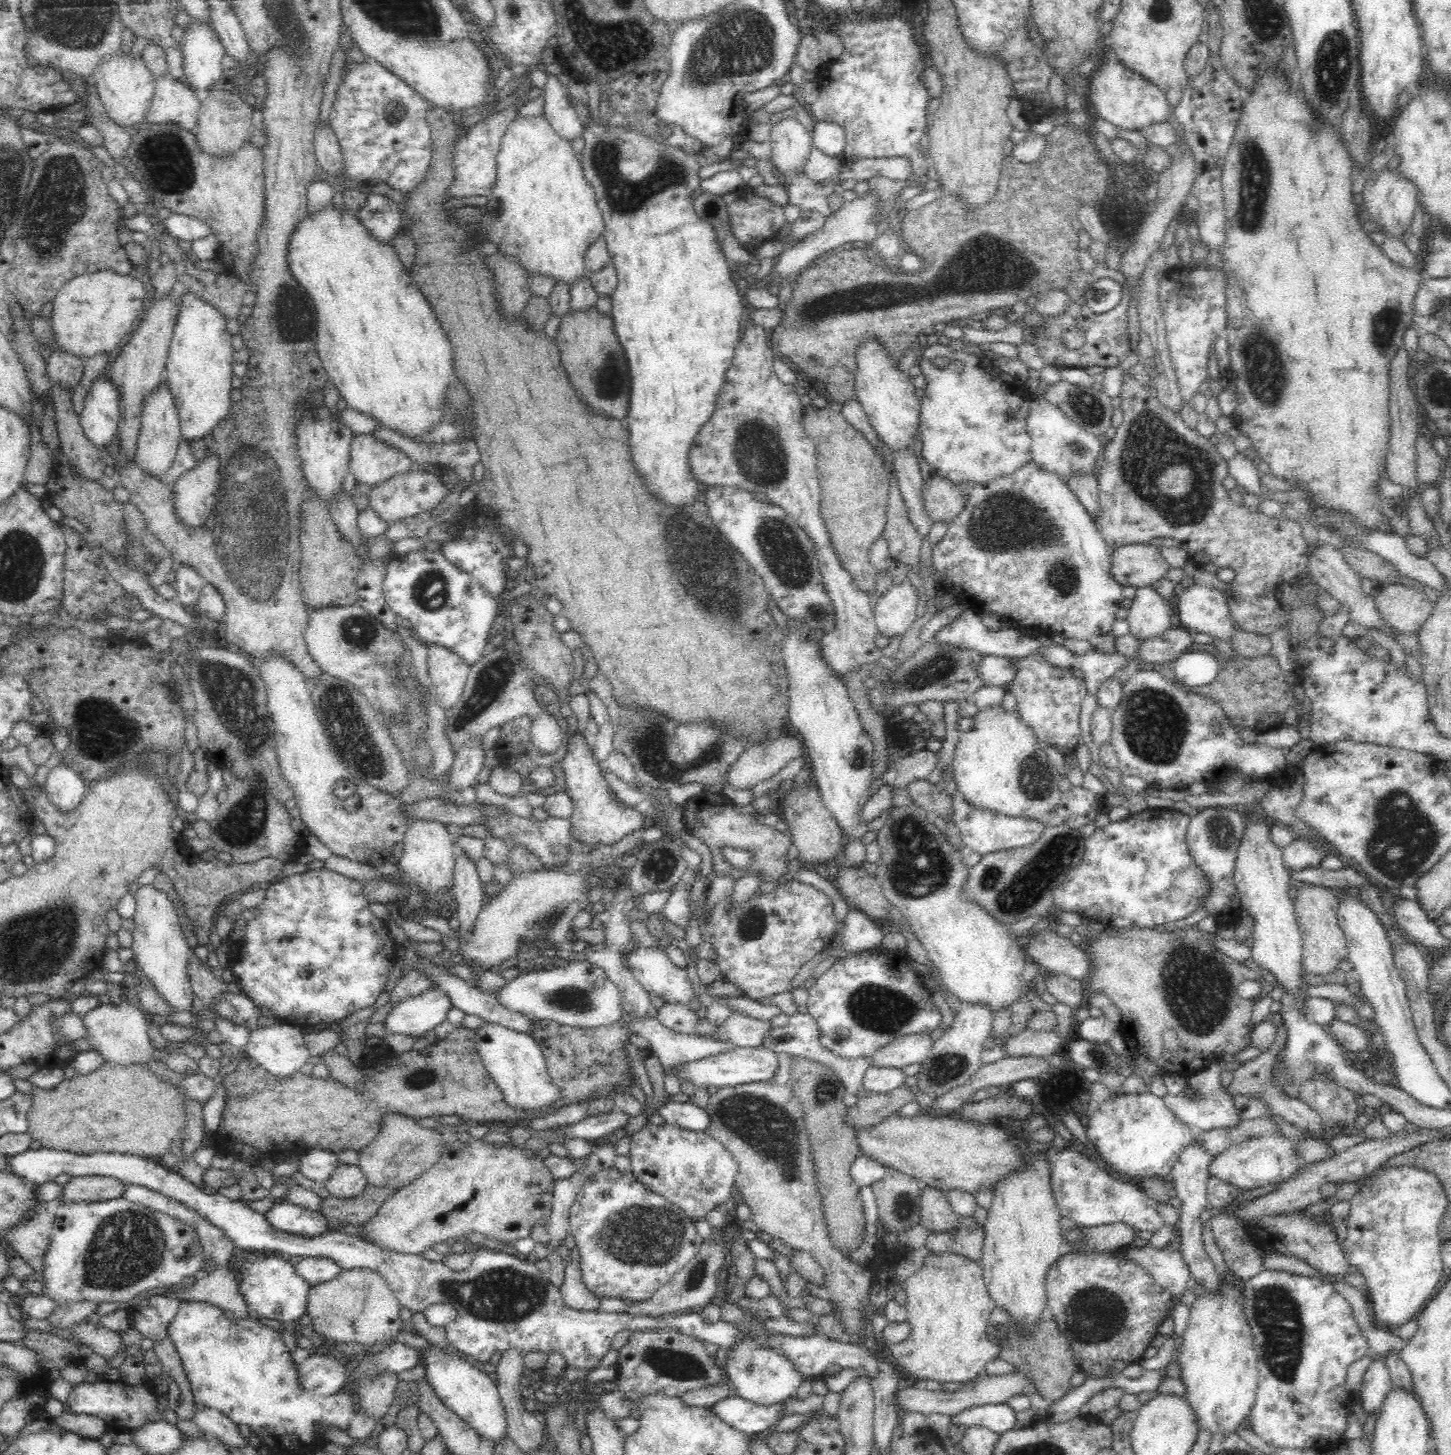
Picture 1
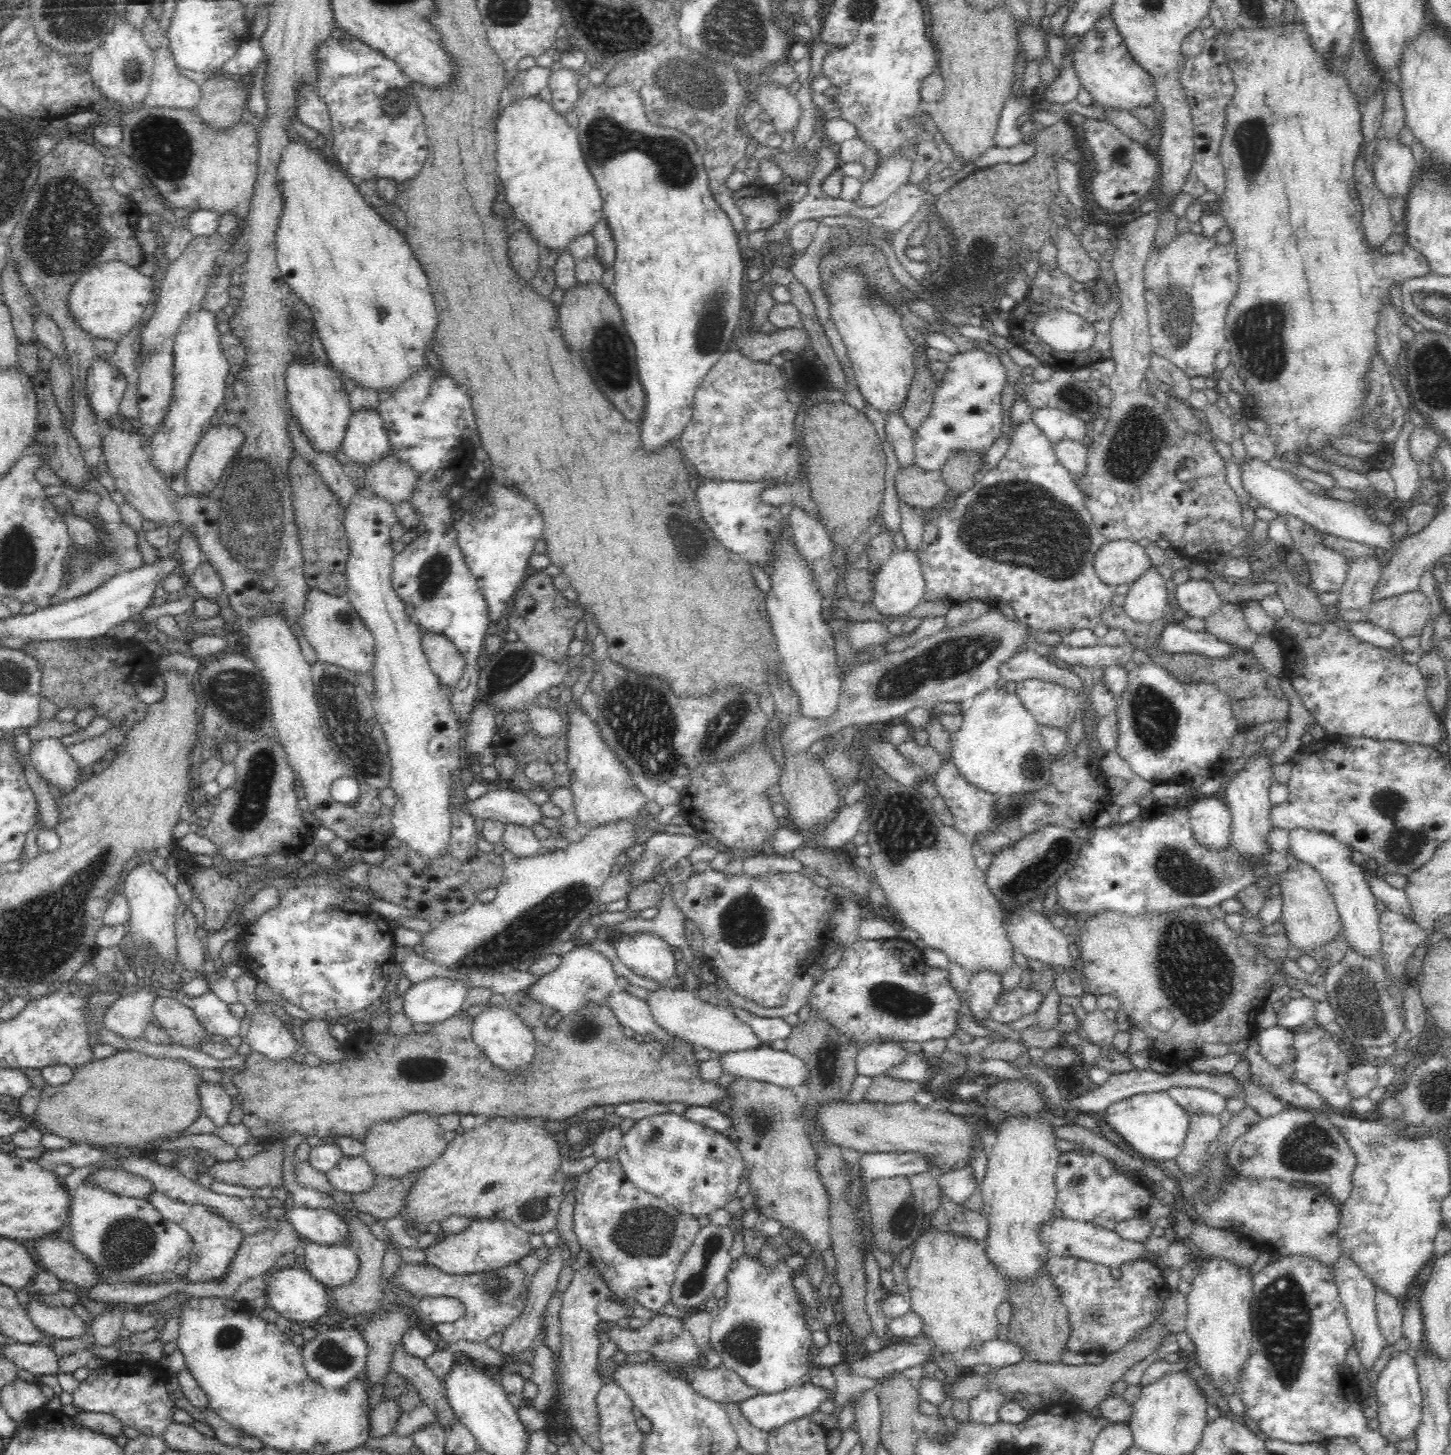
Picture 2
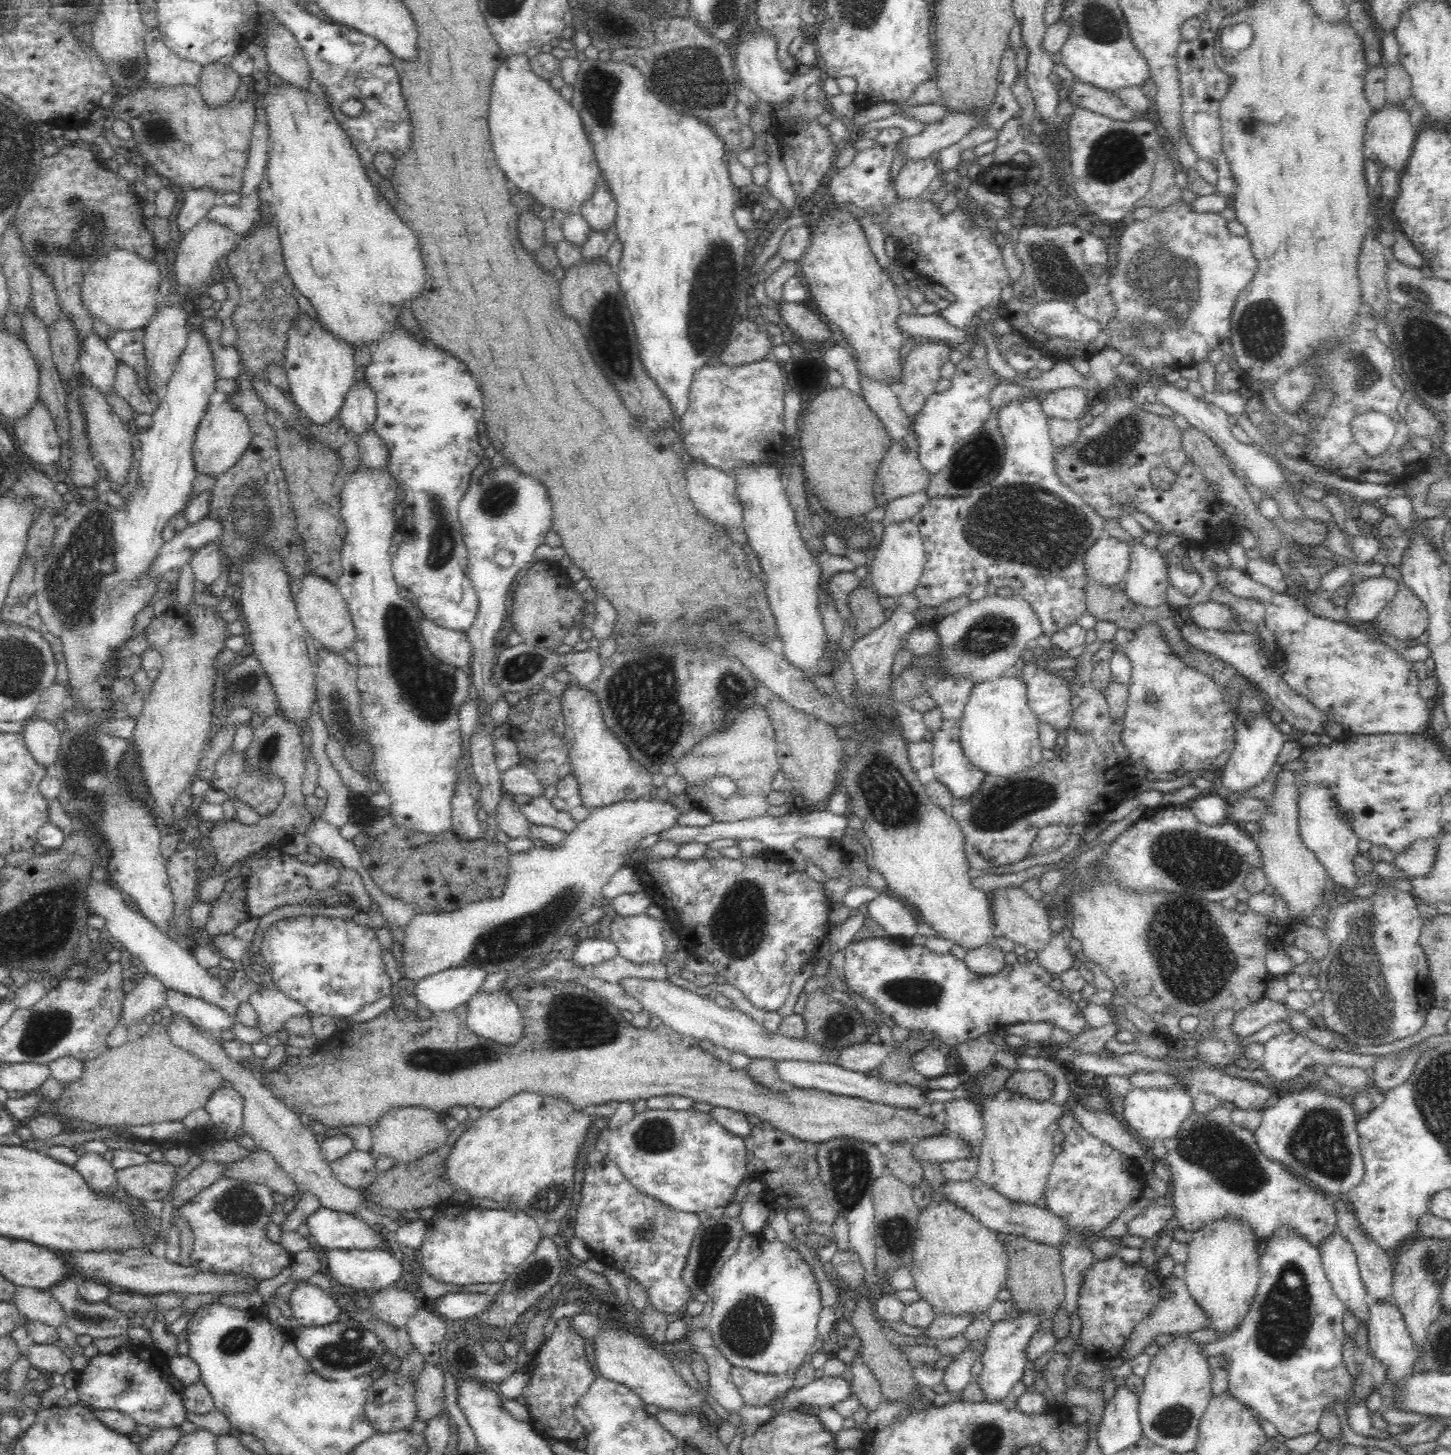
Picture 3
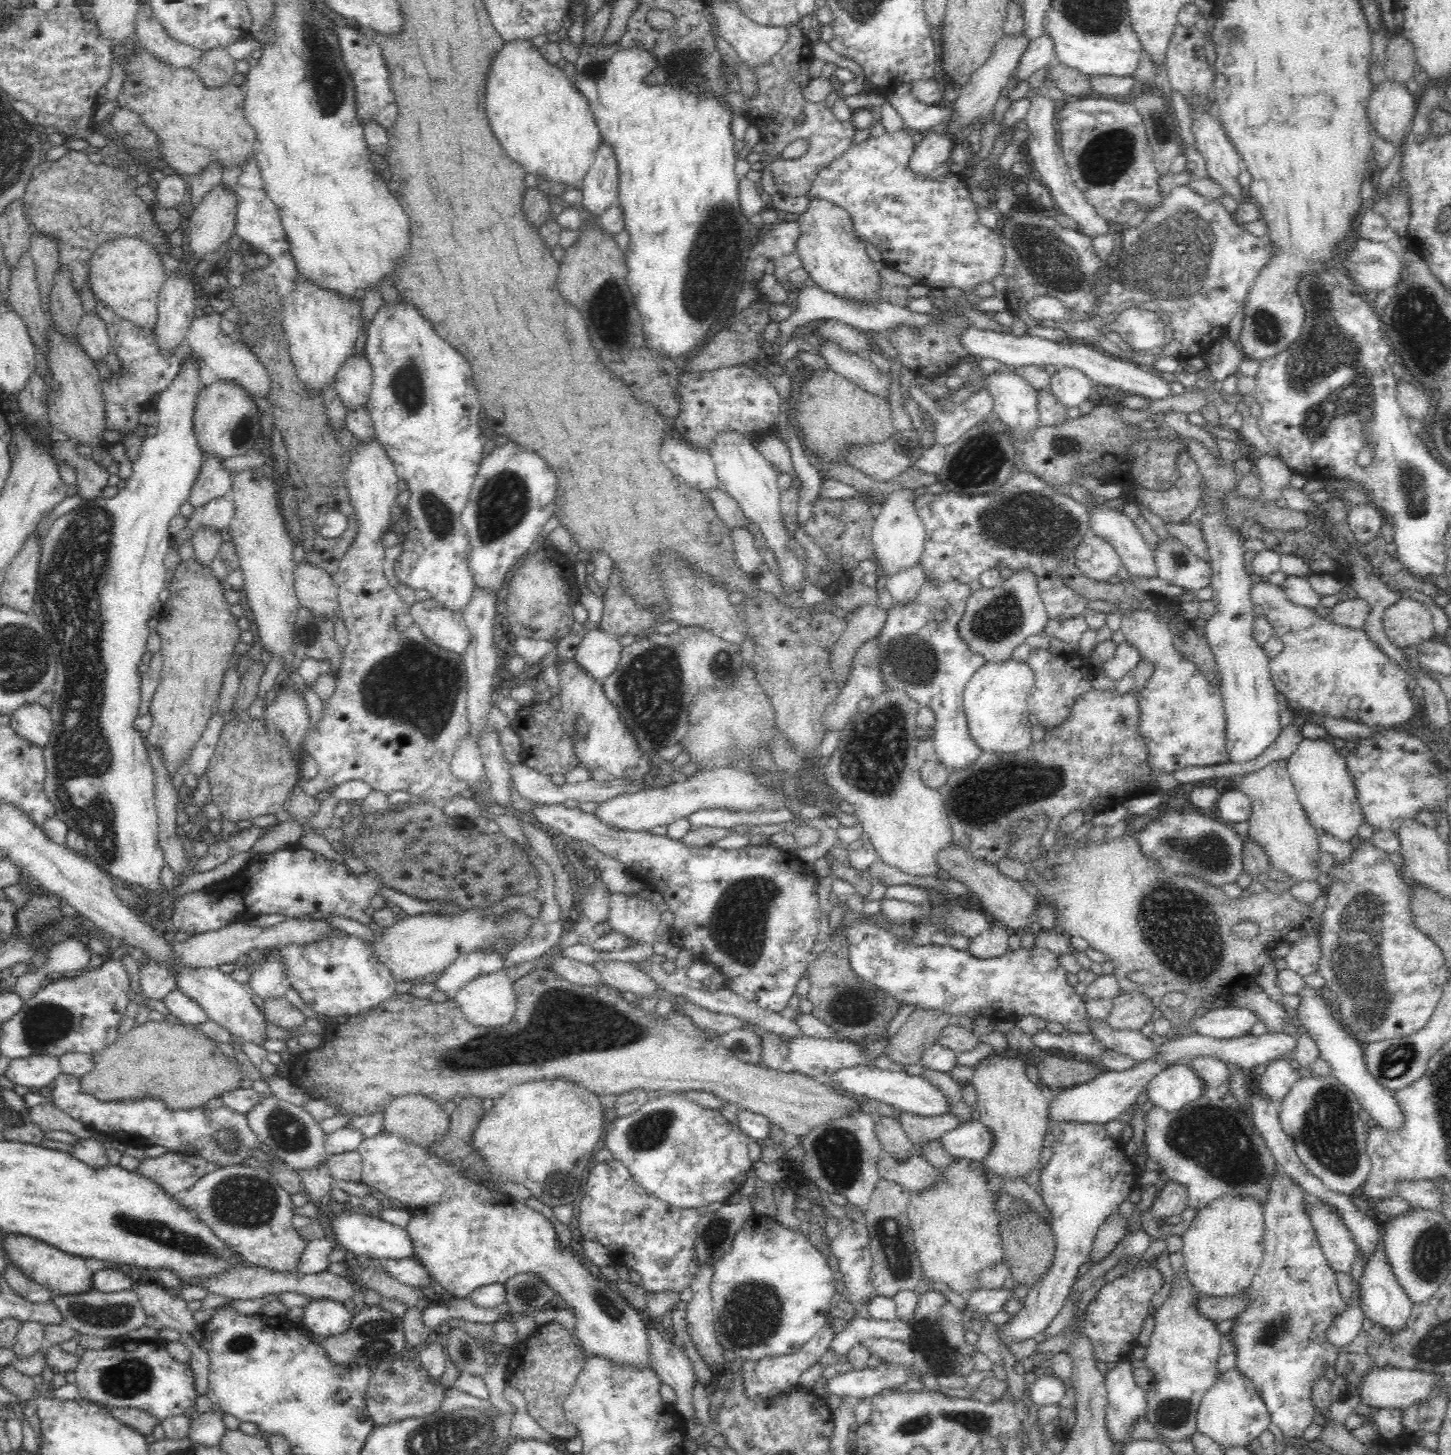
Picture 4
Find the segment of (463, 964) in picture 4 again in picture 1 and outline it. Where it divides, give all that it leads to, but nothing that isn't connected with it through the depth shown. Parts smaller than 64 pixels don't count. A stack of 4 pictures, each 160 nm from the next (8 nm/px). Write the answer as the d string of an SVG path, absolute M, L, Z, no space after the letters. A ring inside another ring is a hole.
M430 987L426 992L420 993L418 996L411 996L392 1008L383 1022L384 1038L388 1035L423 1036L447 1020L446 1013L452 1007L446 993Z

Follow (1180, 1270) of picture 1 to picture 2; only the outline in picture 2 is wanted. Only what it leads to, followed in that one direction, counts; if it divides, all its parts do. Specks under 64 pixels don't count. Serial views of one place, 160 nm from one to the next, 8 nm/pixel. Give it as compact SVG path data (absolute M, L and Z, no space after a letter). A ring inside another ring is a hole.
M1059 1214L1052 1217L1048 1222L1045 1222L1040 1229L1042 1244L1058 1256L1076 1257L1080 1260L1089 1260L1096 1264L1103 1264L1113 1271L1117 1271L1121 1264L1130 1261L1148 1261L1160 1268L1162 1279L1166 1283L1166 1291L1168 1291L1167 1298L1173 1297L1178 1293L1178 1286L1182 1281L1180 1270L1172 1268L1171 1266L1161 1266L1159 1260L1161 1254L1151 1254L1144 1246L1144 1242L1136 1242L1131 1240L1124 1240L1113 1230L1108 1230L1092 1223L1087 1223L1079 1220L1072 1220L1062 1217Z

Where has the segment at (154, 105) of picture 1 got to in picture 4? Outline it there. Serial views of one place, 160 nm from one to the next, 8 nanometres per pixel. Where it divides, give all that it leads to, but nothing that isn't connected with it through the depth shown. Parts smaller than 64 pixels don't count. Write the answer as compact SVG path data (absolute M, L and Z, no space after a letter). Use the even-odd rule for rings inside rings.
M149 3L138 5L135 16L137 38L142 49L150 52L159 62L173 68L198 71L202 52L190 45L178 43L164 31L156 20Z

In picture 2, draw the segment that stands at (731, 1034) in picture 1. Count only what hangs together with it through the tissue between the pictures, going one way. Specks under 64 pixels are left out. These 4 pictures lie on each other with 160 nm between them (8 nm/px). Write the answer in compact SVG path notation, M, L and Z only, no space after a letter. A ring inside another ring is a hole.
M730 1006L729 1009L756 1034L762 1044L770 1045L778 1039L786 1039L793 1030L783 1018L762 1018L735 1006Z

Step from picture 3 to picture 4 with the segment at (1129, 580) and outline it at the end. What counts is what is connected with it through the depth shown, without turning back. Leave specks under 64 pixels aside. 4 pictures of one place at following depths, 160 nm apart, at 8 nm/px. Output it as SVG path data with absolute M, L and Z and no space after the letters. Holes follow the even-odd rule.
M1087 506L1094 534L1106 540L1119 555L1131 577L1149 579L1157 576L1155 552L1146 544L1135 523L1124 512Z

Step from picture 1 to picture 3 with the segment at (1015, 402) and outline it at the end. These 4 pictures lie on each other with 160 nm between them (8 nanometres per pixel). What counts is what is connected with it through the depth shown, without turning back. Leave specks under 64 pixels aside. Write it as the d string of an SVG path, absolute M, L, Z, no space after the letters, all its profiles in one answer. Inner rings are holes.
M972 337L964 350L962 360L955 364L955 373L949 378L950 388L945 393L934 393L924 408L910 418L912 432L918 438L918 460L930 475L946 469L958 440L984 430L982 426L986 426L994 410L989 394L1002 382L987 361L986 345L982 339Z

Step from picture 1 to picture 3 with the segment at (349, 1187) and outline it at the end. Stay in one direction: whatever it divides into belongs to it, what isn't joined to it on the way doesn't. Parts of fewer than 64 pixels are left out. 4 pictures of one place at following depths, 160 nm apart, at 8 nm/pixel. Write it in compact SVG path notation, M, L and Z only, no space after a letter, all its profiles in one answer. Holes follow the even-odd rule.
M350 1149L344 1156L332 1161L334 1177L343 1185L362 1190L377 1178L376 1162L369 1151Z

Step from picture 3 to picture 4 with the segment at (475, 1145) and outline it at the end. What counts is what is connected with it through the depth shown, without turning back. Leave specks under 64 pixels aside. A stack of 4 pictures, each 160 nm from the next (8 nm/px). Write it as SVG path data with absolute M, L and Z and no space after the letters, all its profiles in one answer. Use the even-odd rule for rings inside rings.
M564 1079L530 1081L513 1086L495 1100L472 1132L470 1145L485 1162L490 1177L523 1186L530 1192L530 1197L554 1208L572 1204L580 1196L582 1173L584 1168L588 1168L592 1158L590 1154L593 1154L594 1146L602 1136L602 1118L604 1109L601 1107L601 1097L588 1092L582 1085Z

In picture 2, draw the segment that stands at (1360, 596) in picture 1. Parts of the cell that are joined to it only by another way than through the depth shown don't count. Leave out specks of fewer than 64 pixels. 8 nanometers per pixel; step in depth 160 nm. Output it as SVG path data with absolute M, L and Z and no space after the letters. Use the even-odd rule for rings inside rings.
M1285 515L1287 528L1292 537L1292 547L1298 551L1298 554L1304 560L1304 565L1307 568L1308 576L1310 577L1309 587L1322 592L1339 592L1346 580L1346 575L1349 569L1349 563L1340 552L1333 549L1328 549L1324 545L1324 538L1320 532L1314 527L1306 524L1306 521L1300 520L1294 516Z

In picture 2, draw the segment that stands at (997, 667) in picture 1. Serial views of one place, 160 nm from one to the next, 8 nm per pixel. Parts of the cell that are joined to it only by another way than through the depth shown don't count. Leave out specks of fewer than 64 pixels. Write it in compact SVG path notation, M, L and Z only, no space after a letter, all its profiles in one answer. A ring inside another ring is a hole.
M1024 651L1010 656L1006 662L998 666L998 676L1005 683L1020 683L1022 680L1037 678L1042 681L1051 681L1064 687L1074 689L1084 694L1082 680L1070 670L1065 670L1040 657L1036 651Z

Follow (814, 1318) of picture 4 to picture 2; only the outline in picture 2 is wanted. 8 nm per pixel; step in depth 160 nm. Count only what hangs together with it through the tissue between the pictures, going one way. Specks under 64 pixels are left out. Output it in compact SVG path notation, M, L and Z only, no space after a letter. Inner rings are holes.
M746 1254L732 1261L726 1273L726 1307L719 1309L713 1318L711 1344L721 1356L722 1364L736 1372L746 1385L758 1390L759 1394L778 1394L792 1388L802 1376L810 1374L811 1364L806 1354L813 1344L813 1332L804 1323L804 1310L798 1302L798 1292L792 1285L793 1274L790 1270L784 1261L768 1269L758 1259L752 1259Z

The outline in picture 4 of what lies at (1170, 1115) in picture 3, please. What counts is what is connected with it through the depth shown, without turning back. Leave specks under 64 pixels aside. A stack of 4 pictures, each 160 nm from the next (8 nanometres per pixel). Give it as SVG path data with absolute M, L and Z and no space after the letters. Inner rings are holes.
M1174 1065L1160 1071L1142 1091L1152 1106L1176 1113L1193 1100L1201 1098L1204 1087L1194 1069L1188 1065Z

